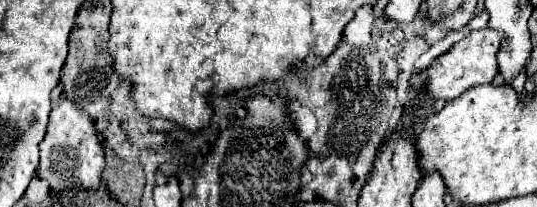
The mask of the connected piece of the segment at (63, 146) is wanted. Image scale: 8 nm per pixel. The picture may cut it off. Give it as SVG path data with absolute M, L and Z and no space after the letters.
M67 97L59 99L59 105L51 111L47 135L41 143L41 163L39 177L49 181L51 189L63 189L71 183L79 183L85 189L97 189L101 183L101 173L105 167L105 153L95 131L93 119Z

